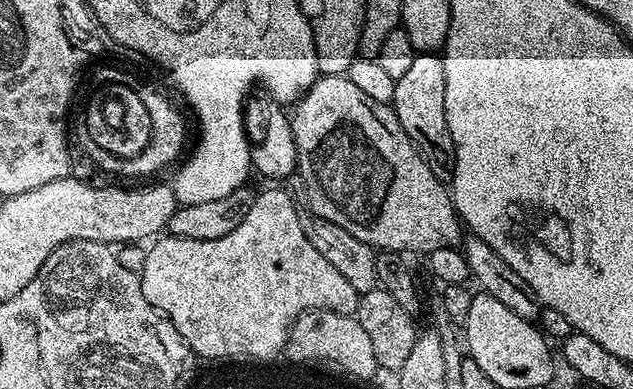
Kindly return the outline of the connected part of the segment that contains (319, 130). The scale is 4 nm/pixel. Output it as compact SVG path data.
M319 75L314 85L306 91L301 100L293 105L290 125L292 126L292 134L296 142L296 154L298 155L296 172L297 175L304 178L304 182L308 186L308 199L312 202L312 210L316 210L316 214L320 214L320 218L328 218L328 222L336 222L336 226L344 226L344 230L348 230L348 234L352 234L352 238L360 238L360 242L364 242L368 247L384 252L399 254L422 252L422 254L428 254L432 250L453 248L463 239L464 225L458 218L458 211L454 209L454 201L447 185L438 180L436 174L432 174L432 170L428 170L428 162L424 162L424 158L420 158L412 138L408 138L404 126L400 126L400 118L396 118L393 107L384 102L376 102L369 94L364 94L350 80L349 75Z

